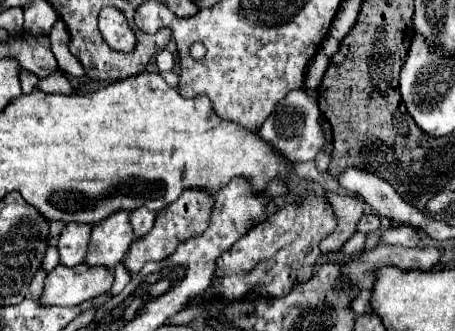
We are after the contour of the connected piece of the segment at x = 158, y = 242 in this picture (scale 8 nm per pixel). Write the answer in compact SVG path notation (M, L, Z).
M184 190L176 202L172 202L168 208L164 208L156 214L154 228L146 236L136 238L132 242L132 248L128 250L128 256L124 260L126 270L136 274L136 272L140 272L140 268L146 262L164 260L176 250L176 246L180 242L190 240L194 236L200 236L210 224L210 212L212 212L212 196L208 196L206 192L200 192L200 190Z

